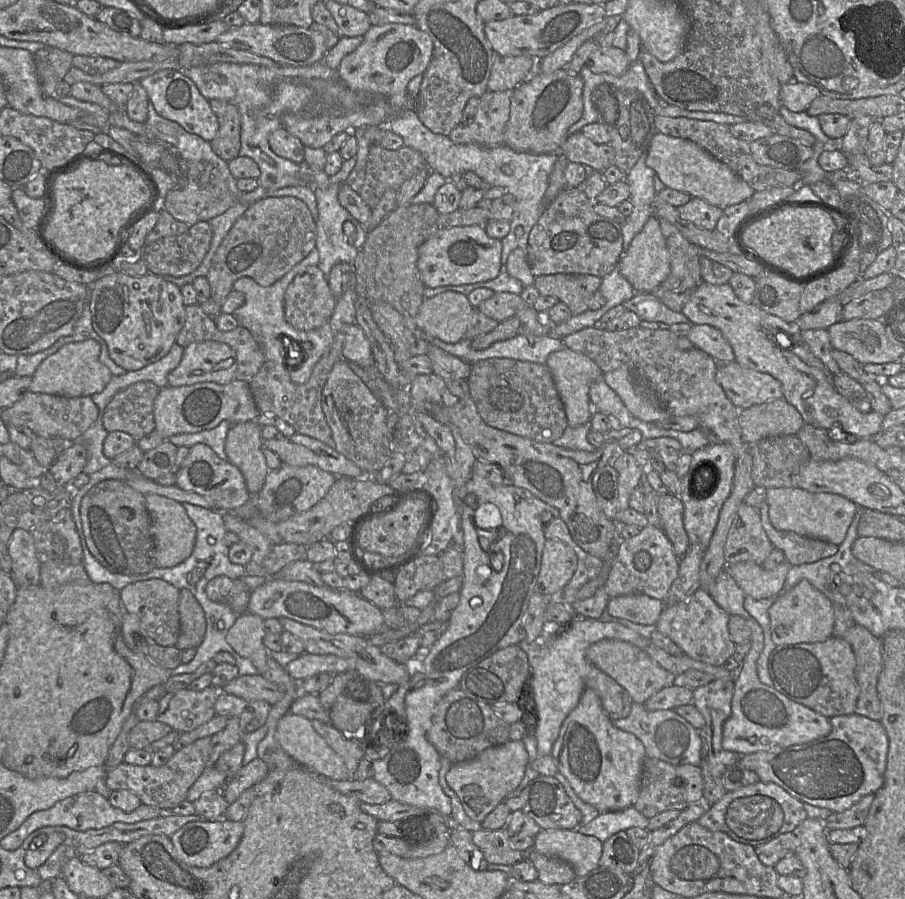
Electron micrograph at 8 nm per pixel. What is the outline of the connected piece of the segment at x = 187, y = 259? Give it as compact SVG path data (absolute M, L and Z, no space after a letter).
M199 221L183 234L145 244L141 249L141 259L154 275L185 276L200 266L211 239L212 229L208 221Z

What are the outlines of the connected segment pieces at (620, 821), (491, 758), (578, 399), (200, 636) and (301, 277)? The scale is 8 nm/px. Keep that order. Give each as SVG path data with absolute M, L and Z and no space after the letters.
M560 772L552 777L562 785L566 795L582 814L582 820L573 829L574 831L583 835L594 836L603 843L620 831L626 831L632 827L647 828L649 819L633 806L621 811L599 813L595 807L584 802L576 795L567 779Z
M509 740L505 744L484 750L471 760L453 764L445 775L445 780L455 792L466 815L481 823L519 785L527 763L528 754L523 741Z
M566 347L550 353L545 366L553 377L554 384L563 403L568 426L578 427L588 422L593 412L595 412L589 400L589 388L594 381L603 377L604 373L587 356Z
M187 589L179 590L180 633L176 647L180 650L197 648L204 640L206 618L200 603Z
M308 266L287 287L285 319L297 330L317 329L329 320L335 300L322 271L317 266Z

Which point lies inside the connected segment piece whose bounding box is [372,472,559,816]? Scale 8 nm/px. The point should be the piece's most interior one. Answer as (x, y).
(493, 601)

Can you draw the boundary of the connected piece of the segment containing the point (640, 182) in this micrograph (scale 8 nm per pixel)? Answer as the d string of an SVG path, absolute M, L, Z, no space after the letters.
M646 154L640 157L624 179L630 187L629 200L633 205L631 214L620 224L624 251L629 247L633 238L641 232L647 220L653 216L652 202L657 197L654 187L656 173L646 165Z

